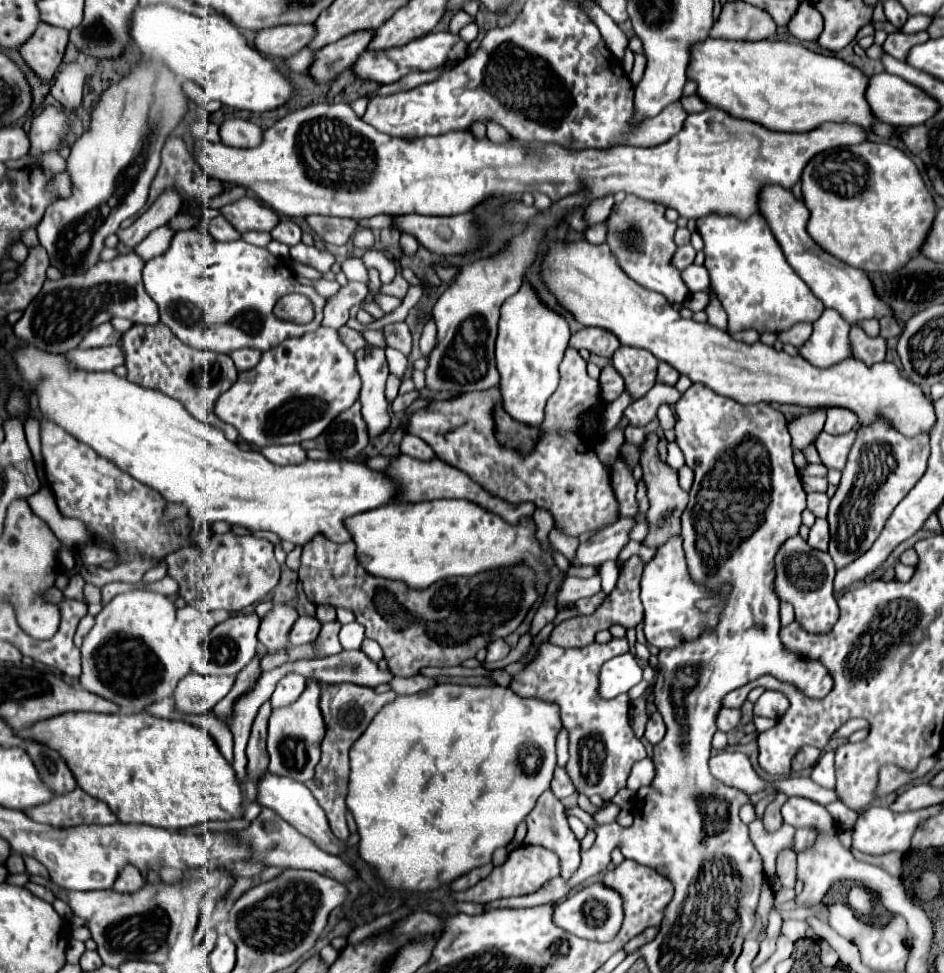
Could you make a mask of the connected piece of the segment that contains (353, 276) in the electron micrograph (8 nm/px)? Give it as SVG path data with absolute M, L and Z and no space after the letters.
M350 256L342 262L342 272L346 274L348 280L356 280L356 282L364 282L368 284L368 270L364 266L364 262L356 256Z

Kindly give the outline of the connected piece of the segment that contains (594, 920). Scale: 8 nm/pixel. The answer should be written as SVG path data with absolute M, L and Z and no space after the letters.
M602 882L592 884L568 896L562 904L556 904L552 910L552 922L578 938L606 942L608 938L614 938L614 934L618 934L618 926L622 926L622 898Z

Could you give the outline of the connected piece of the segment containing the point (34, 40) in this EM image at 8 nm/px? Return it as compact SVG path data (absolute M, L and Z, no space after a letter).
M40 22L38 30L30 36L30 40L26 40L26 44L20 46L20 54L28 62L28 66L44 82L48 82L62 62L66 44L68 44L66 30Z

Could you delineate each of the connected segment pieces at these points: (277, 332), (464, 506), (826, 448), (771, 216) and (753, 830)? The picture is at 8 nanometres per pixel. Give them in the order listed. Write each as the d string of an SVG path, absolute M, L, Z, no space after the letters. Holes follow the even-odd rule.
M196 228L176 232L170 248L144 264L142 280L148 296L158 304L162 324L184 344L222 354L238 348L266 352L288 338L300 338L320 326L326 304L312 286L298 284L288 266L266 248L246 244L244 240L216 242ZM290 292L298 292L312 302L316 318L310 324L292 324L274 316L274 304Z
M432 500L418 504L390 502L380 508L346 518L344 526L356 544L356 560L368 574L406 582L414 588L426 588L438 582L438 578L474 576L478 574L478 570L490 570L490 566L510 566L510 562L528 562L528 566L534 566L538 574L538 590L542 590L544 594L550 580L546 570L554 566L550 552L544 552L534 538L532 520L524 518L518 526L506 526L506 522L502 522L500 516L468 500Z
M858 422L848 434L840 434L840 436L832 436L832 434L826 434L826 432L820 432L818 434L818 440L816 440L816 450L824 462L824 466L828 468L836 468L836 470L842 470L844 464L846 464L846 456L856 440L856 432L862 428L862 424Z
M762 186L758 196L758 210L766 218L774 238L784 250L784 256L788 264L796 270L796 274L808 284L808 288L822 300L826 308L834 308L842 314L842 318L850 324L856 324L858 320L866 318L882 318L882 316L892 316L888 306L882 306L878 298L874 298L874 290L870 290L870 278L866 272L848 266L842 260L836 260L834 256L822 252L822 248L806 236L806 218L808 210L802 200L798 200L792 190L782 188L782 186Z
M760 818L749 824L750 839L760 853L765 875L770 877L776 872L776 858L780 850L790 846L790 838L786 834L794 834L796 830L784 824L778 832L766 832Z

